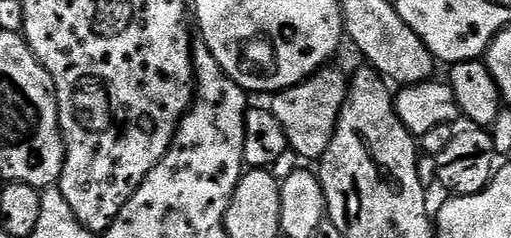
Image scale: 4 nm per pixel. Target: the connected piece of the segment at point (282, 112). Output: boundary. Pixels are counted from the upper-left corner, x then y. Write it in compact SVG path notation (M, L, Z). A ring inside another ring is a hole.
M322 67L298 85L272 94L270 101L273 102L267 105L275 119L279 119L279 127L283 127L283 135L287 135L290 150L313 163L320 162L321 156L329 152L337 130L339 111L345 106L345 96L351 88L347 77L333 68Z

